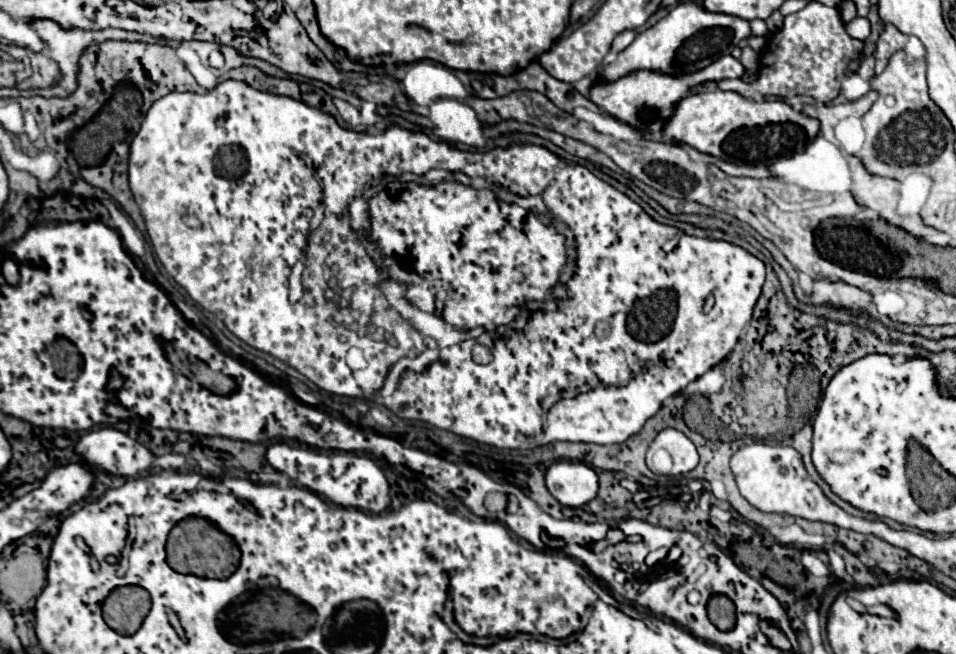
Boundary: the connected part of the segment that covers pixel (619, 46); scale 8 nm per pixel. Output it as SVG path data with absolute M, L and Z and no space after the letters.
M625 30L625 32L621 32L615 40L613 40L613 46L611 46L611 52L615 52L615 54L619 54L621 50L625 50L631 42L633 42L633 38L635 38L635 32L633 30Z

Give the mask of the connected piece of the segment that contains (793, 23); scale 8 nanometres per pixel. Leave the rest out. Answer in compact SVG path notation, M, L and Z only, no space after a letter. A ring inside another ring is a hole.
M819 2L807 4L803 10L785 16L783 26L771 34L765 50L761 52L759 74L753 82L745 80L721 80L721 90L739 92L745 98L753 94L761 96L777 96L787 98L805 94L815 98L817 102L831 102L841 90L841 78L849 62L857 60L863 50L863 42L855 40L847 34L845 24L841 24L839 8L829 8ZM835 74L835 78L833 78Z

